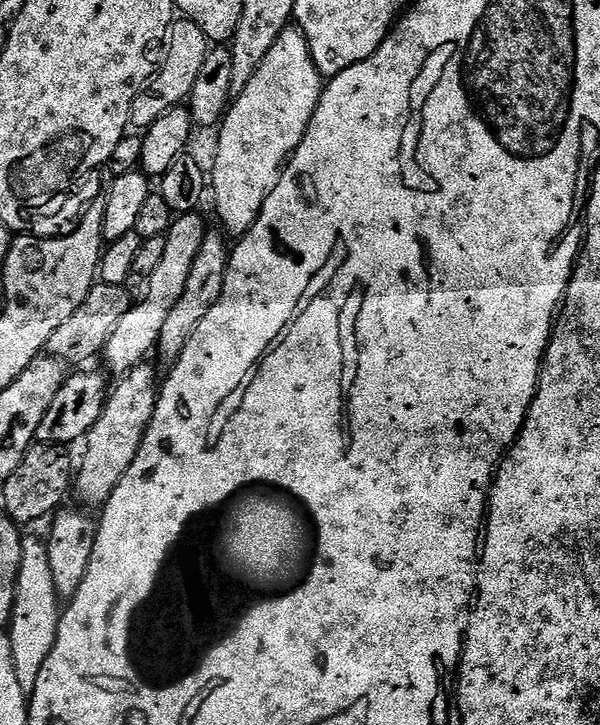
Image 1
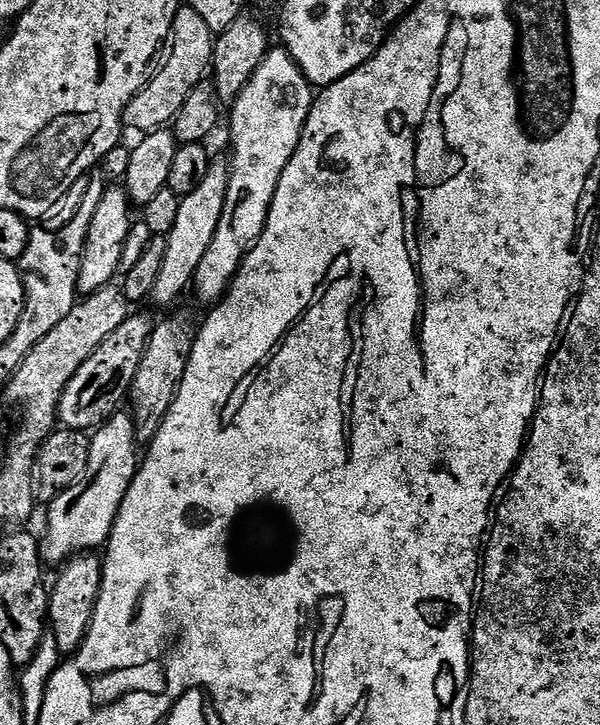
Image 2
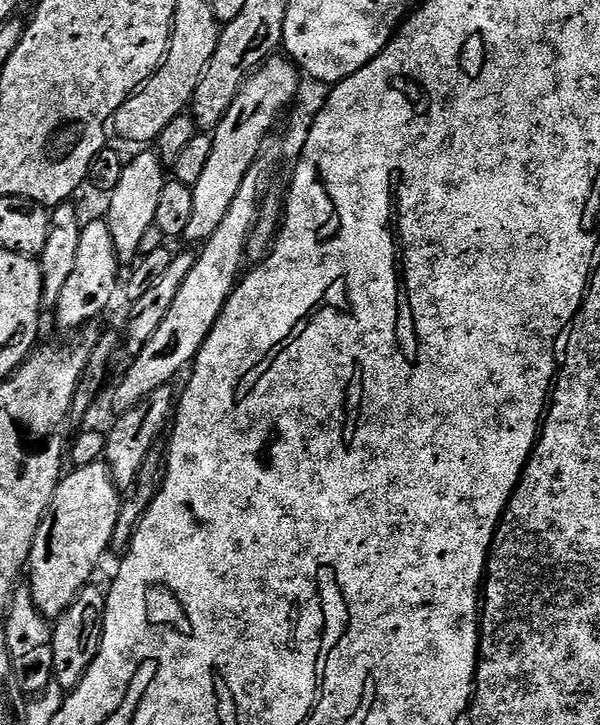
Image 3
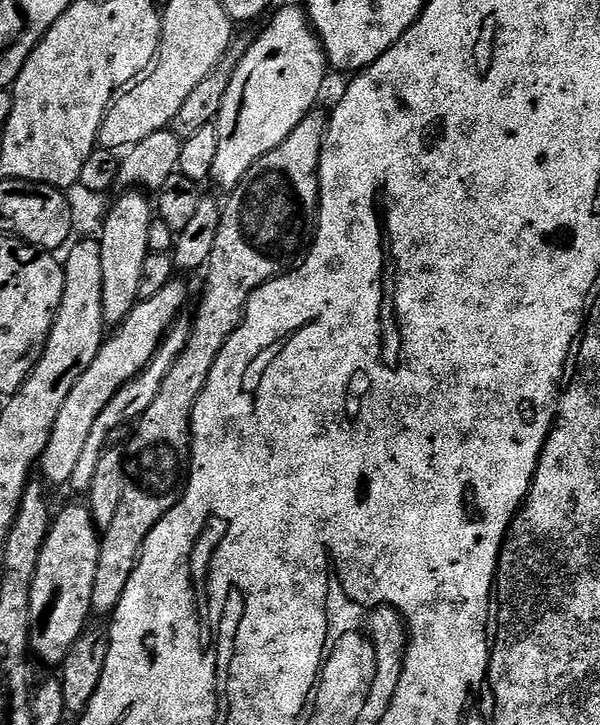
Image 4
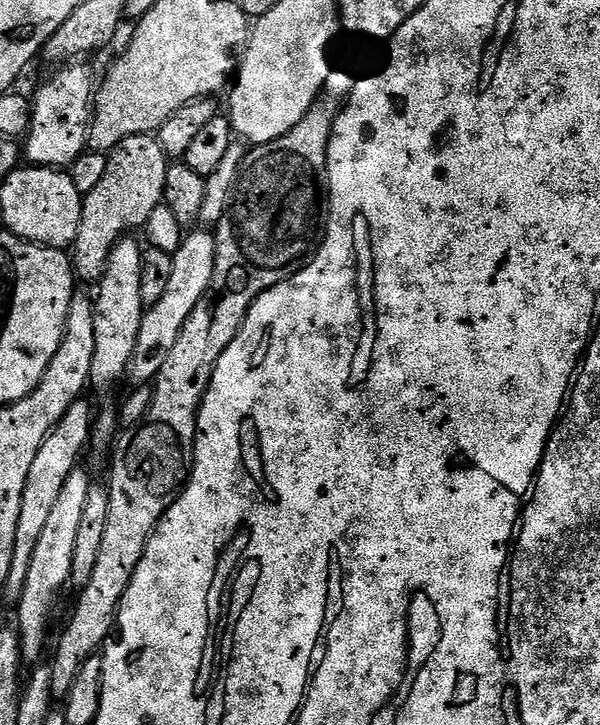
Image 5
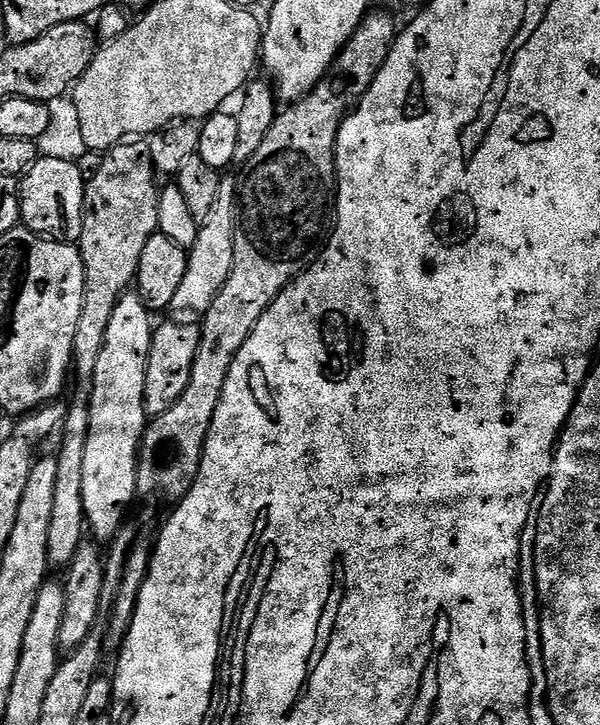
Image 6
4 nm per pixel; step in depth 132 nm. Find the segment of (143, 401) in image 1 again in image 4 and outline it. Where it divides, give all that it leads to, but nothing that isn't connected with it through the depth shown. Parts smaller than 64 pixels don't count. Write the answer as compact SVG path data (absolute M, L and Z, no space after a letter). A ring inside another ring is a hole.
M83 503L68 504L61 512L57 511L46 534L42 554L38 554L38 566L34 570L34 586L30 586L30 630L28 643L33 657L44 664L59 666L63 664L70 646L89 627L88 616L93 615L94 574L98 574L98 554L100 553L101 533L92 520L90 510Z

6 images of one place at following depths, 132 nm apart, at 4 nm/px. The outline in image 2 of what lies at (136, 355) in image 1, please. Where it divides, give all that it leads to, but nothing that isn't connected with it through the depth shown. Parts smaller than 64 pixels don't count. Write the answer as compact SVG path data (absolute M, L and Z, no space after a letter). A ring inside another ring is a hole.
M213 159L206 170L206 178L191 194L186 194L178 206L178 218L174 230L168 235L166 258L162 258L162 274L154 282L151 299L160 304L172 304L184 291L189 291L192 276L198 270L198 262L206 255L214 230L218 230L218 218L222 218L222 206L226 206L226 186L228 185L228 164Z

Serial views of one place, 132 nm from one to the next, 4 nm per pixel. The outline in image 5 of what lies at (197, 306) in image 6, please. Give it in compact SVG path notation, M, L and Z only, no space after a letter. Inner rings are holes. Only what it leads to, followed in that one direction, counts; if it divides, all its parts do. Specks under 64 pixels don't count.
M208 230L189 231L185 235L184 241L178 246L178 250L172 253L172 261L174 262L174 271L170 274L170 283L166 286L166 294L162 294L162 298L158 302L154 302L145 311L142 318L142 326L138 334L136 357L132 360L132 367L130 369L131 379L136 379L135 383L140 386L155 381L156 375L162 370L162 366L166 366L166 358L170 358L170 350L174 350L174 345L178 343L178 334L182 334L182 326L186 326L190 314L194 314L194 306L198 306L198 302L202 302L202 298L208 292L208 289L212 287L214 266L216 265L215 235Z

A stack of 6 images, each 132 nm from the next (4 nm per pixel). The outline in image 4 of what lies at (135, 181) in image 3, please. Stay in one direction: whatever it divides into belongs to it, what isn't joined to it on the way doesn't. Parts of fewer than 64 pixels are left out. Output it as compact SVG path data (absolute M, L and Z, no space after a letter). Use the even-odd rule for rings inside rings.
M128 190L107 209L104 225L98 235L102 250L102 314L105 325L115 326L134 310L140 300L138 285L142 283L142 262L148 257L150 222L154 218L154 204L143 191Z

